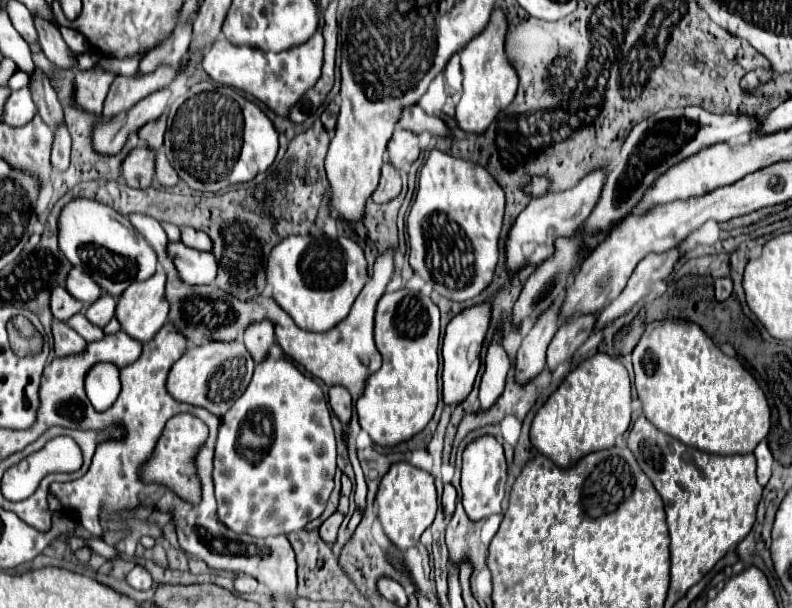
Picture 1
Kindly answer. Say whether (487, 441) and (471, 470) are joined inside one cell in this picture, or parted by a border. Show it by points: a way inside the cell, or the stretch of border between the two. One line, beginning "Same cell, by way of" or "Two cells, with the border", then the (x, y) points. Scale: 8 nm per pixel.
Same cell, by way of (479, 449)

